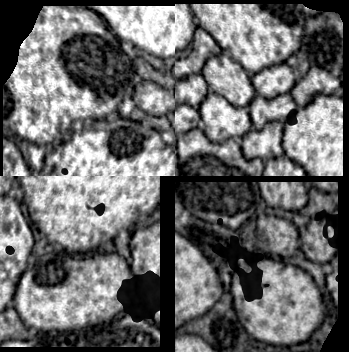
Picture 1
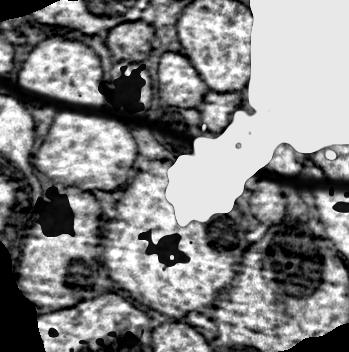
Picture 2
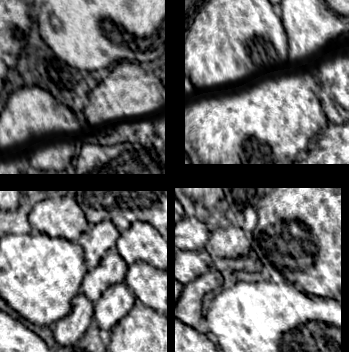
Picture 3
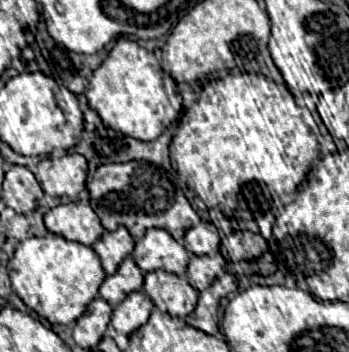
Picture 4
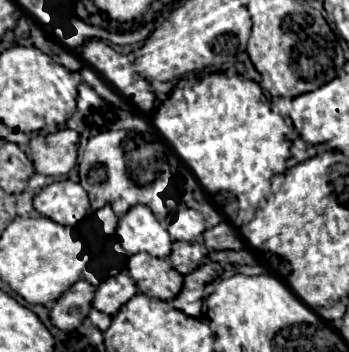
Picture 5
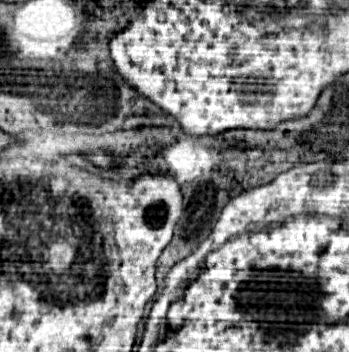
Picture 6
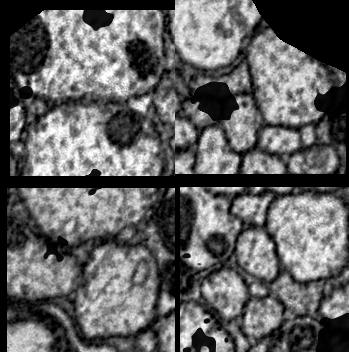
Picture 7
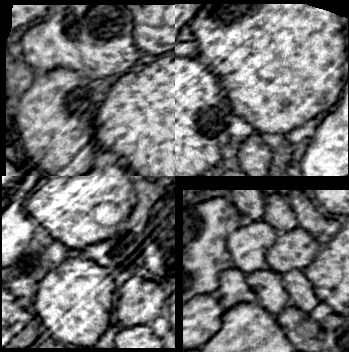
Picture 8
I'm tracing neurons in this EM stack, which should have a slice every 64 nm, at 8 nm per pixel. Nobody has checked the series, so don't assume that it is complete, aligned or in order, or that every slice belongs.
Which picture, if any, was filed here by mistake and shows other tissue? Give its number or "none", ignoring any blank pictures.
6

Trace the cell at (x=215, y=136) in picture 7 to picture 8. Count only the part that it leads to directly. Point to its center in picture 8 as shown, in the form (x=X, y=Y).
(x=248, y=246)

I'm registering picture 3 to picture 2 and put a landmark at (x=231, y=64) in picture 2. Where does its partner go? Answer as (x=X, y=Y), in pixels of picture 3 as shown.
(x=62, y=273)

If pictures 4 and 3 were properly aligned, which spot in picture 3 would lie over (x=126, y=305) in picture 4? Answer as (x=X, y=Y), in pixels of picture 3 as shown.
(x=107, y=298)

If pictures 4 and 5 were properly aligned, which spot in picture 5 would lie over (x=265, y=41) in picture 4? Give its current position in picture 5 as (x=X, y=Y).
(x=245, y=40)

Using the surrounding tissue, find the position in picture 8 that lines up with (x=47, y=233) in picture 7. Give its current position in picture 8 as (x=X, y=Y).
(x=100, y=121)

